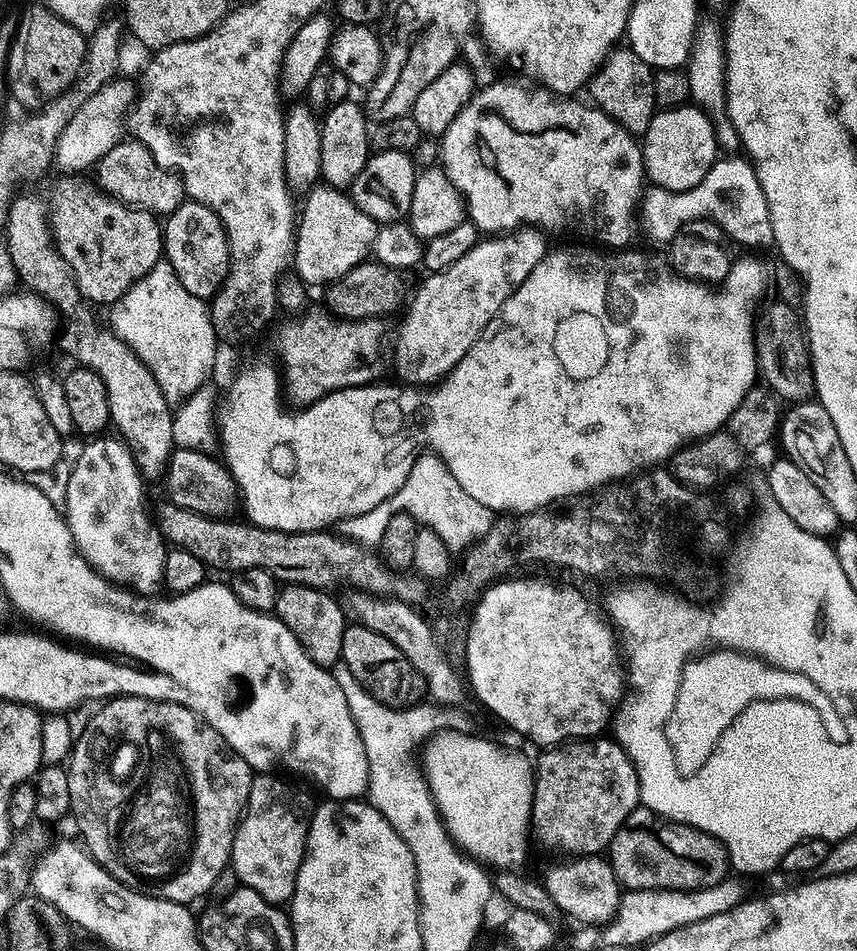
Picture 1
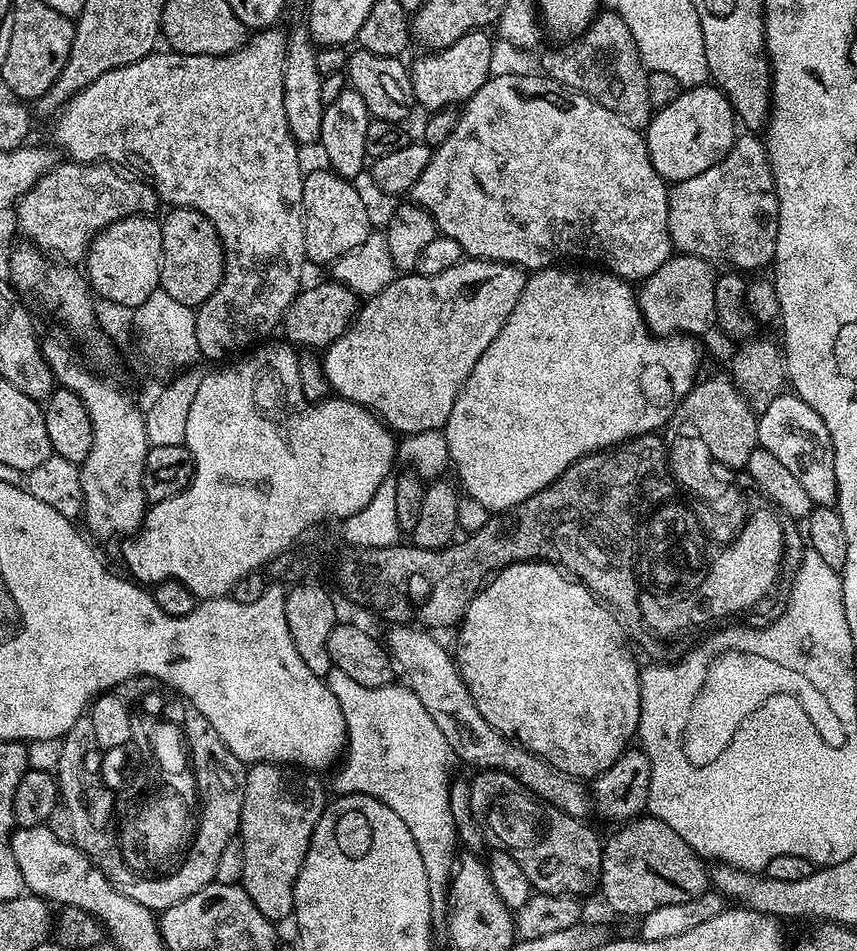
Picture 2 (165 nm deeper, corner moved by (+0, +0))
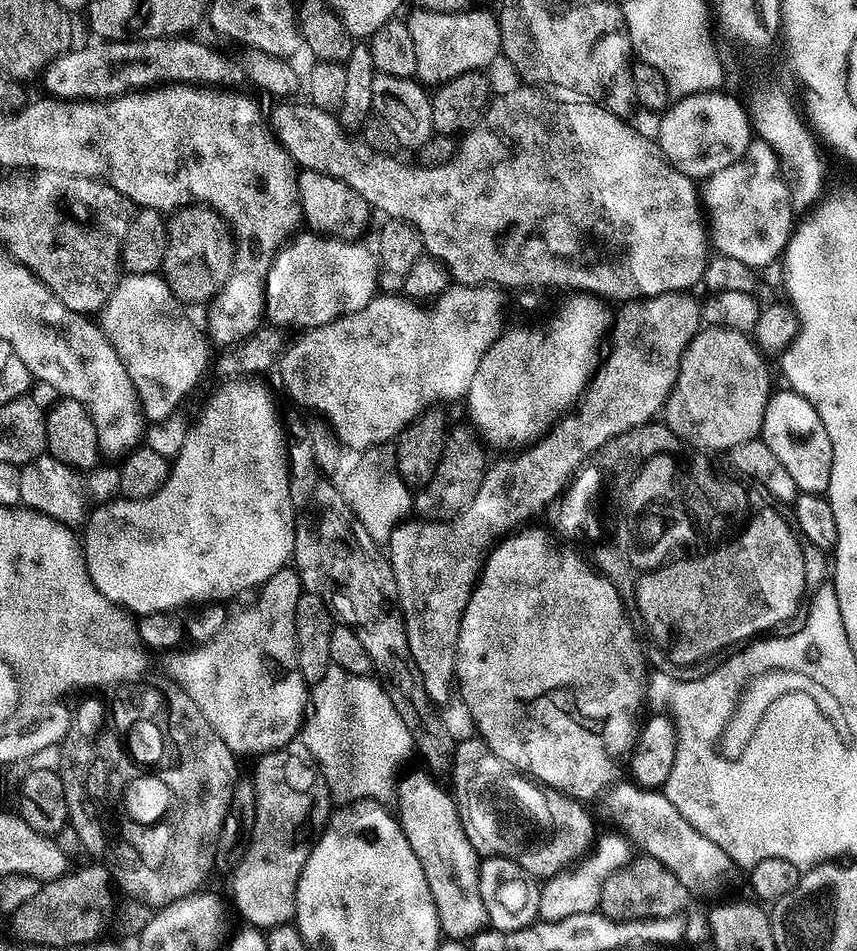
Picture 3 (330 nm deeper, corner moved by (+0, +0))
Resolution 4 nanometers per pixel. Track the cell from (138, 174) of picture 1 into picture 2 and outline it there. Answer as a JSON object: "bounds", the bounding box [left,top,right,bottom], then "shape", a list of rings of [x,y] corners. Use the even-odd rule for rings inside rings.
{"bounds":[14,162,158,262],"shape":[[[108,162],[77,164],[57,163],[14,205],[19,235],[41,252],[60,262],[83,261],[92,239],[103,228],[127,216],[151,213],[158,204],[151,183],[123,176],[119,167]]]}

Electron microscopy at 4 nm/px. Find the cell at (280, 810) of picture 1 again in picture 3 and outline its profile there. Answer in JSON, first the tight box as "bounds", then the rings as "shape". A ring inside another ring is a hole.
{"bounds":[232,738,334,930],"shape":[[[297,738],[286,746],[273,752],[263,753],[256,764],[254,779],[256,782],[256,817],[254,830],[243,856],[235,861],[236,873],[232,876],[232,900],[240,911],[245,925],[267,930],[280,924],[290,924],[296,919],[296,891],[302,866],[310,858],[310,850],[316,845],[317,835],[324,831],[328,817],[334,808],[332,795],[316,765],[314,754],[306,750],[303,739]]]}

